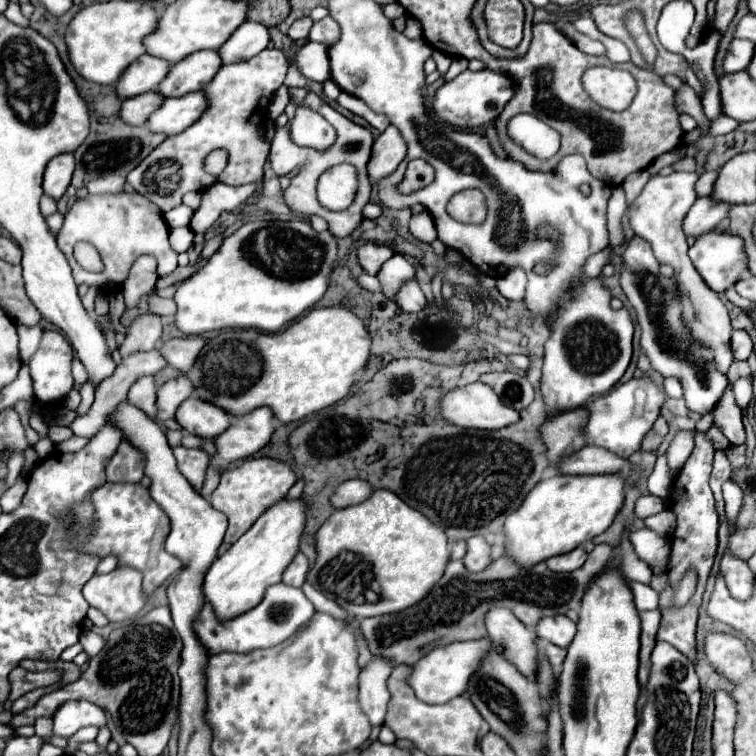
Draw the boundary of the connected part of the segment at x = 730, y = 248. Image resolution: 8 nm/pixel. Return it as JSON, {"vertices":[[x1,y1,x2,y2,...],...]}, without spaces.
{"vertices":[[714,228,700,234,694,246,690,246,688,256,714,292,726,292,736,284,742,272,748,272,742,238,728,230,720,232]]}

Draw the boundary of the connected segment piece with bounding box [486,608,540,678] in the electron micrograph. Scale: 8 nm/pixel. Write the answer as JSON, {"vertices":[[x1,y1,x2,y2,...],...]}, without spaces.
{"vertices":[[492,608,486,614,486,630,496,646,502,646,506,658,526,676,534,678,538,648,534,644,534,630,520,624,508,608]]}

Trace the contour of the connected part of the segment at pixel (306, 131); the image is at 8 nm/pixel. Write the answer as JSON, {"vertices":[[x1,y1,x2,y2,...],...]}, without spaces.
{"vertices":[[304,106,296,108,290,134,298,146,314,150,330,148,330,144,334,144,336,140,336,130,318,112]]}

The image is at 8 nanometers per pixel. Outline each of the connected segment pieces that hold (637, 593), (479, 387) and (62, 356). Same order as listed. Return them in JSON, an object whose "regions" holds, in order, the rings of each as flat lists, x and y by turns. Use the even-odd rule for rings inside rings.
{"regions":[[[630,582,632,590,634,590,634,600,636,600,636,608,642,610,656,610,658,608,658,592,652,590,646,584,638,584,638,582]],[[474,382,474,384,460,386,460,388,454,388,454,390,446,392,440,398,438,408,440,408,440,416,448,424,454,424,454,426,460,426,460,428,498,430,498,428,506,428,510,424,516,424,520,420,520,412,510,408,510,406,504,406,500,402,500,398,494,394,494,390,486,384,482,384,482,382]],[[46,330,38,352,30,358,30,376,34,380,34,396,42,406,58,406,70,392,74,380,70,374,72,346,56,330]]]}

